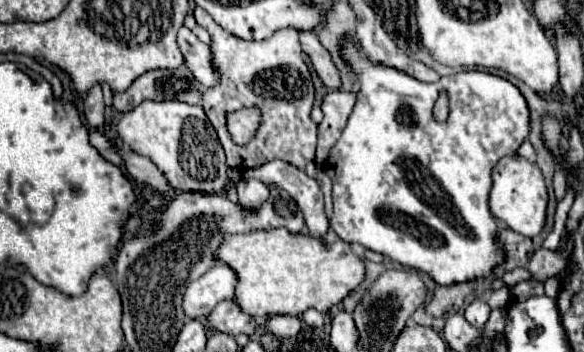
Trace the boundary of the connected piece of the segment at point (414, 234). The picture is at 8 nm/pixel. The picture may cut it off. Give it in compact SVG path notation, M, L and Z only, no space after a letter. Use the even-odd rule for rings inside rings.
M351 40L343 42L341 54L357 70L361 86L359 86L359 98L355 102L355 108L353 108L351 116L349 116L349 122L347 122L341 138L337 140L337 144L331 148L327 164L325 164L325 170L327 170L329 178L333 180L333 220L331 220L331 228L337 232L337 236L341 240L345 240L349 244L357 242L357 244L361 244L361 246L365 246L373 252L389 256L391 260L395 260L395 262L399 262L407 268L415 268L419 272L429 274L439 286L451 286L451 284L461 284L461 282L469 282L469 280L487 278L505 260L505 250L499 244L499 226L497 226L495 216L491 216L491 210L489 210L491 170L495 168L495 164L503 156L515 154L517 148L529 136L529 130L531 130L529 120L531 118L529 118L529 104L527 104L525 96L509 80L505 80L497 74L481 72L481 70L467 70L467 72L457 72L457 74L451 74L451 76L443 76L435 84L419 82L419 80L407 76L405 72L369 62ZM441 92L449 92L449 118L445 122L435 122L431 110L433 110L433 104L435 104L435 100L439 98Z

